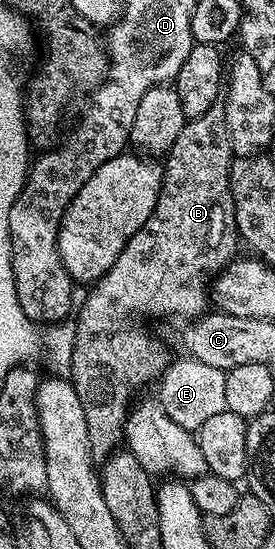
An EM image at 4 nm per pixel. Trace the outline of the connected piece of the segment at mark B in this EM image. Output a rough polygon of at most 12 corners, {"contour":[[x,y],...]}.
{"contour":[[223,103],[184,123],[150,218],[91,285],[70,379],[93,461],[237,255]]}

